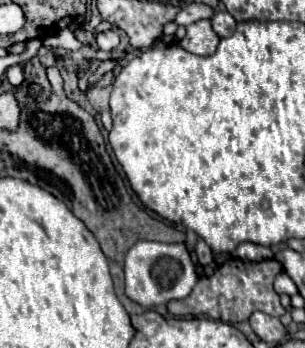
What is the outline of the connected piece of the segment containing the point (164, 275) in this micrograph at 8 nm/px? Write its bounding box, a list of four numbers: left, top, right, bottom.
[124,241,198,309]

